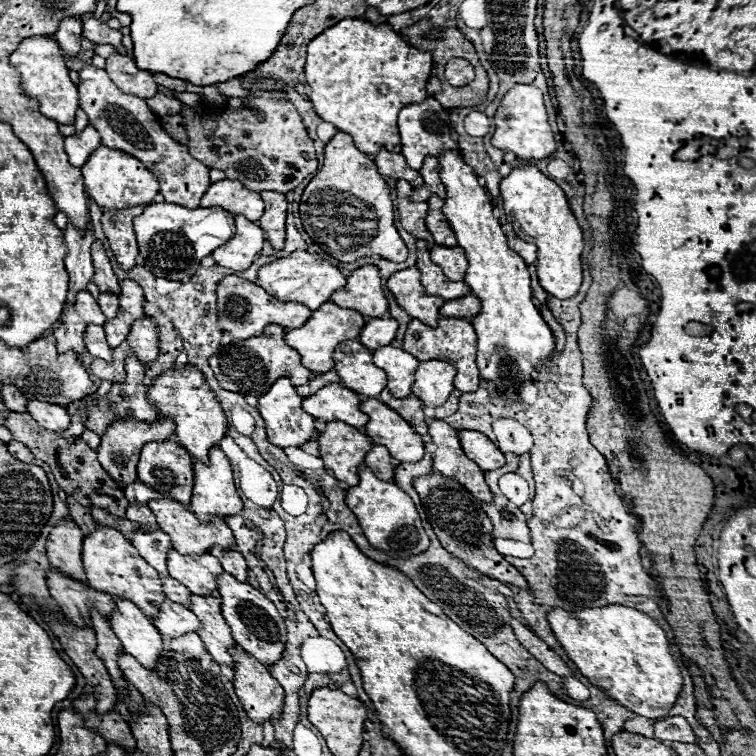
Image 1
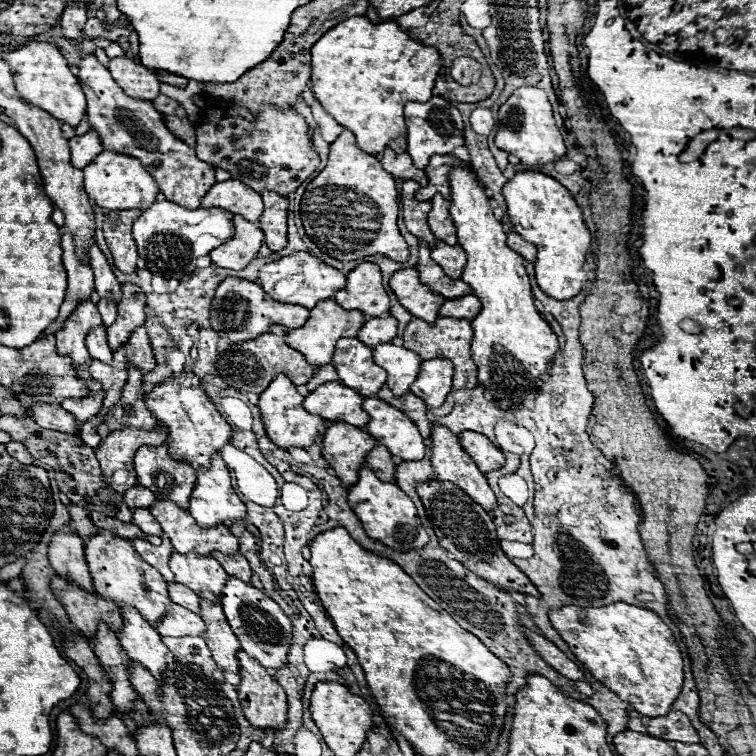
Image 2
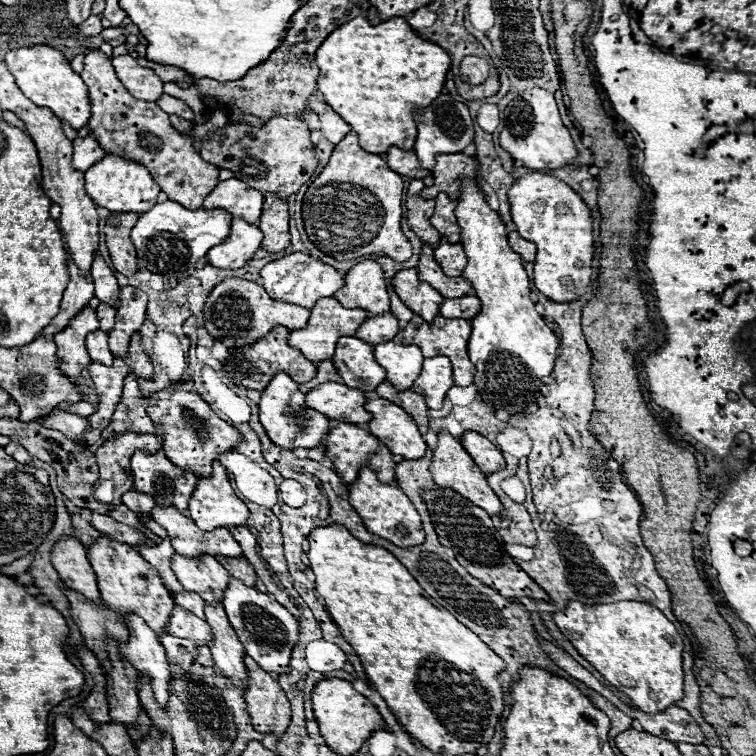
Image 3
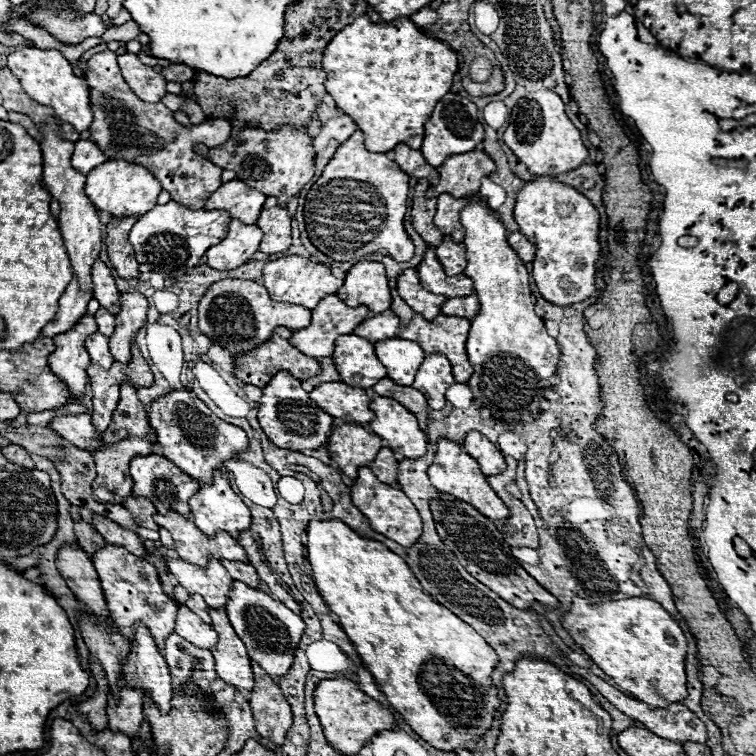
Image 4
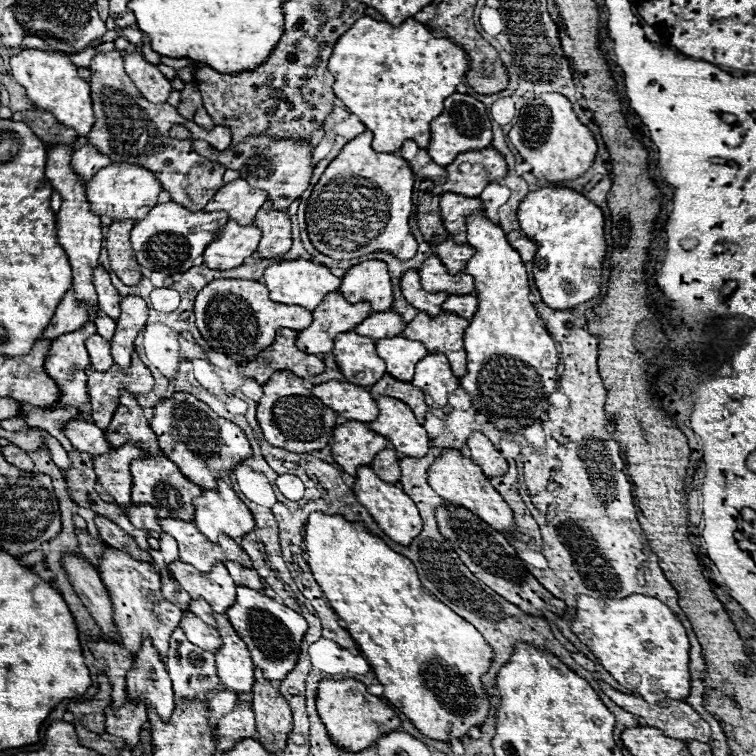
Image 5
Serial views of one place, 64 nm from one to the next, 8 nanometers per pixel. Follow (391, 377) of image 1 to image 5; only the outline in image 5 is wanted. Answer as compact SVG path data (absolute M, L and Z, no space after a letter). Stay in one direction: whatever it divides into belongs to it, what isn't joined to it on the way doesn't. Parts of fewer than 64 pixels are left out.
M404 336L384 338L376 342L378 356L386 362L388 374L400 382L412 382L416 364L428 354L424 344Z

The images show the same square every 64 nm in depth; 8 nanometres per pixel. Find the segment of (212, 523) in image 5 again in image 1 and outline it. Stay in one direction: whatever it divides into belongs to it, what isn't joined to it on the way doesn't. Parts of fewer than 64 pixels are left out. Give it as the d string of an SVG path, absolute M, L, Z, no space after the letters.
M214 446L210 450L208 460L210 460L208 464L204 464L200 460L192 460L192 464L194 464L194 494L192 494L192 502L190 502L192 512L200 520L210 520L212 516L226 518L226 516L238 514L242 510L242 500L234 486L234 472L232 472L230 460L220 450L220 446Z

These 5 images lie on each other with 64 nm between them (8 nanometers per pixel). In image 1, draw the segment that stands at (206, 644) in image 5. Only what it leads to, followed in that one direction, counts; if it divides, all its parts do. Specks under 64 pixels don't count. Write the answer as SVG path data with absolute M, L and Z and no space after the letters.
M168 598L160 604L160 612L152 620L164 638L178 638L180 634L196 632L196 628L200 626L192 610L188 610L186 606L176 606L176 602Z

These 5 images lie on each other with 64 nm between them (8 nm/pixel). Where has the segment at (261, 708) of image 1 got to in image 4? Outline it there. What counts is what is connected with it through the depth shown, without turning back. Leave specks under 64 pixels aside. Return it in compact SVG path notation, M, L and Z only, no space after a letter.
M252 662L254 688L250 692L250 708L256 720L256 730L262 738L274 740L274 744L284 742L284 734L292 724L292 710L288 700L276 682L264 674L264 670Z

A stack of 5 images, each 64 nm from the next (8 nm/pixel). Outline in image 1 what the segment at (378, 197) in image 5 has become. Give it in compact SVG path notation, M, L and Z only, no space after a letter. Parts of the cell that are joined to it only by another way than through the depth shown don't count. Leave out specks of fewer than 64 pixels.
M344 132L334 134L324 146L324 166L302 194L300 218L308 236L340 262L354 262L374 254L384 260L404 262L408 256L408 248L394 228L394 210L384 178Z

